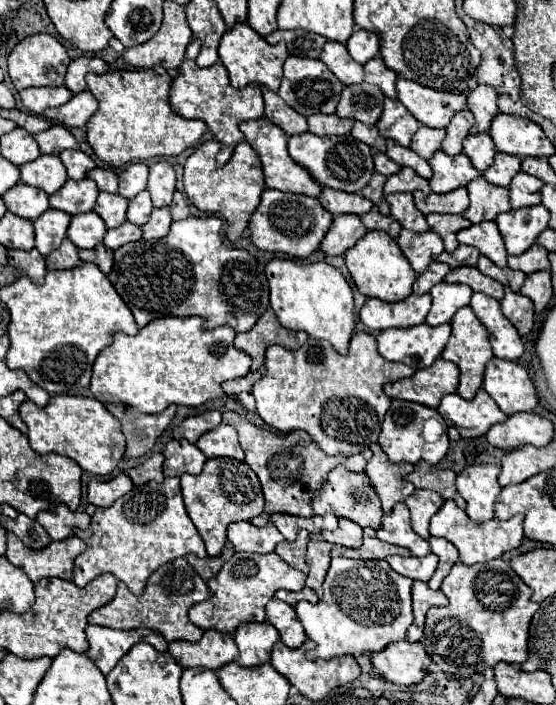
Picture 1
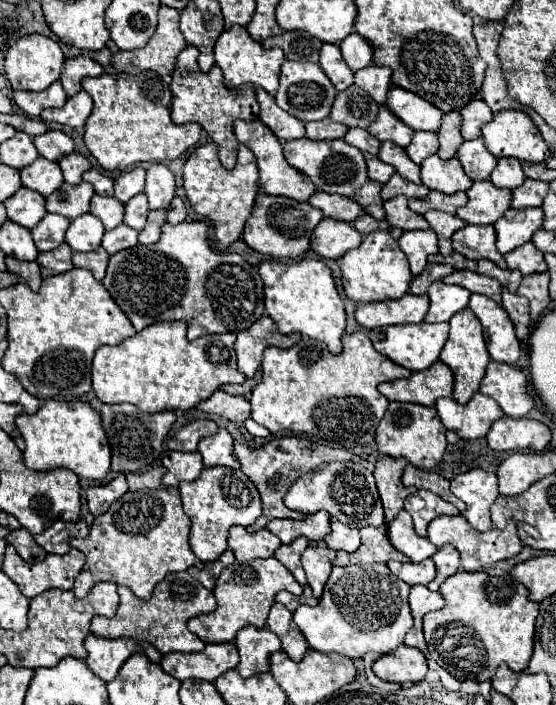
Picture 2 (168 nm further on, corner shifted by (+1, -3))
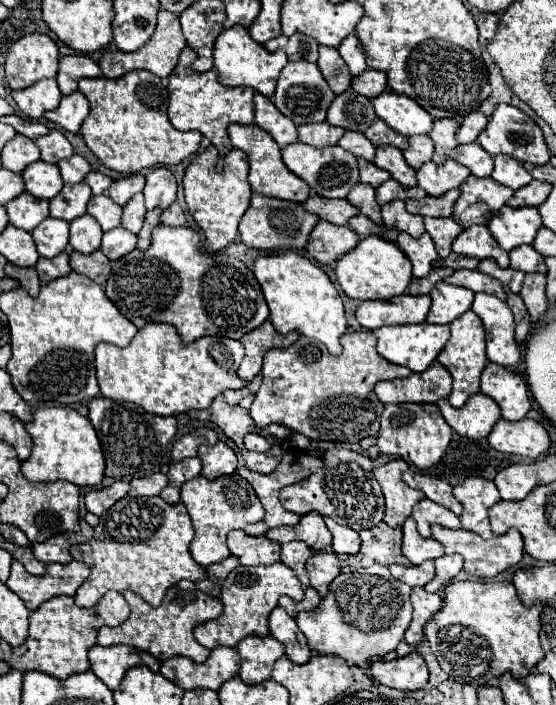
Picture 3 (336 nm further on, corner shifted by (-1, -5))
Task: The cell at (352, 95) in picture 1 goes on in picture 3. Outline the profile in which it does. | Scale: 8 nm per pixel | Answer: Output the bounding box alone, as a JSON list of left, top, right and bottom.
[326,88,376,132]

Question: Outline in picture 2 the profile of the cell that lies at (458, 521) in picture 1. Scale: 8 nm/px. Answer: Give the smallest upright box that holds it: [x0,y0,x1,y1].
[428,514,522,572]

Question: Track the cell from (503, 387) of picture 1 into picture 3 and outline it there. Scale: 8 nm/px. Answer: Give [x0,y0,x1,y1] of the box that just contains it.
[480,364,530,420]

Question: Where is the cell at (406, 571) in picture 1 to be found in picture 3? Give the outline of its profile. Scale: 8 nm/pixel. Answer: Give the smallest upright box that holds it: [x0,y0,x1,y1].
[390,560,434,588]

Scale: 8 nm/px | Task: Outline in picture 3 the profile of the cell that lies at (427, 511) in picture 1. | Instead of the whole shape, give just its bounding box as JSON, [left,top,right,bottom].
[412,498,462,538]

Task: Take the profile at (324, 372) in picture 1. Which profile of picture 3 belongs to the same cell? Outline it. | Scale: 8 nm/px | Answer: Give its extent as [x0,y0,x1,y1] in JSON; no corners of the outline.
[250,332,412,442]

